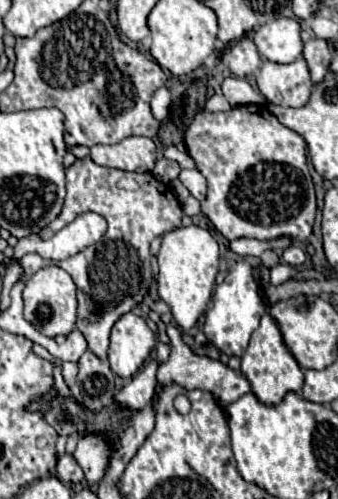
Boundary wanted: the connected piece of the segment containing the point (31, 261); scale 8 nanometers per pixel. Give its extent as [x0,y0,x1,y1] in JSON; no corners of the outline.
[21,252,53,278]

